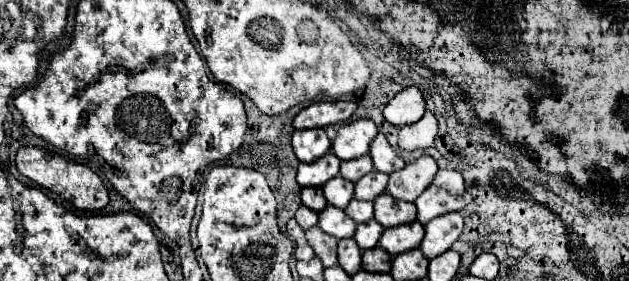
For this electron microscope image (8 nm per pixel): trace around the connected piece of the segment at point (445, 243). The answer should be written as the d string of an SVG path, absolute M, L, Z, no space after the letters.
M446 213L430 221L430 225L426 225L424 229L426 229L426 235L422 239L420 249L428 259L434 259L444 251L448 251L458 241L464 229L464 219L460 213Z

